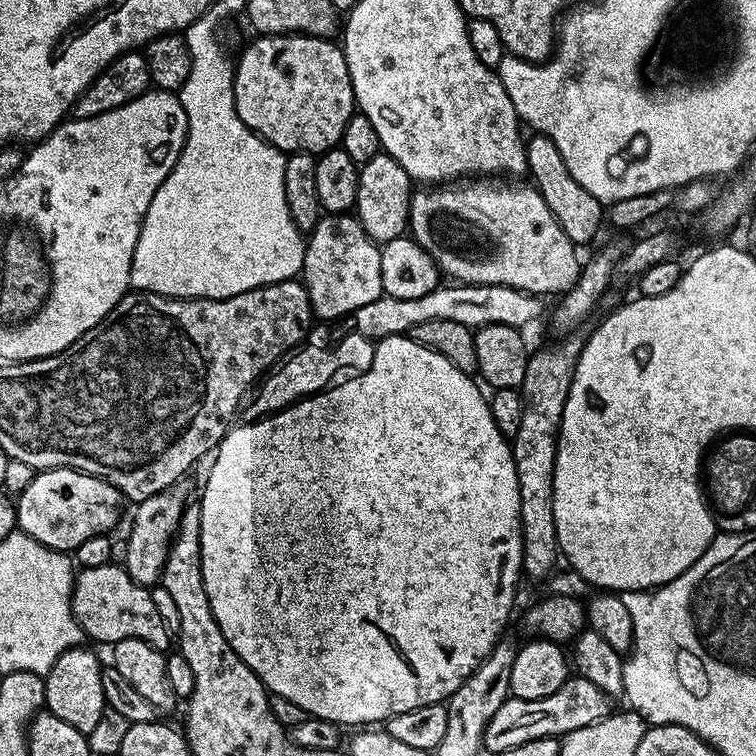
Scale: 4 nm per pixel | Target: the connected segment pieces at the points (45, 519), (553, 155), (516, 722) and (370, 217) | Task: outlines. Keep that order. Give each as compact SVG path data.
M45 468L32 477L30 486L15 501L19 531L42 542L42 546L65 554L75 553L86 538L111 533L120 520L120 492L110 482L73 468Z
M532 134L526 140L526 162L528 163L528 172L534 181L534 187L540 191L550 214L566 230L566 238L570 238L573 244L583 246L588 244L600 232L600 223L603 225L606 220L605 205L600 203L590 190L582 190L578 182L566 170L566 162L562 162L562 154L558 154L558 146L550 142L550 138L539 134Z
M579 674L569 675L568 681L558 686L550 698L504 700L484 731L485 749L489 753L503 754L506 750L514 750L514 746L522 746L522 742L534 742L547 736L563 738L582 726L590 726L609 716L613 711L612 704L613 701L598 686L594 686L594 682Z
M381 151L370 162L359 165L358 194L354 215L359 220L371 240L383 246L394 238L409 231L408 215L414 191L414 181L408 177L406 170L394 162L385 151Z

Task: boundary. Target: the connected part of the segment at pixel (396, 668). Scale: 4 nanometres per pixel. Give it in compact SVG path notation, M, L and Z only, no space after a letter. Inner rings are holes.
M411 335L391 336L385 340L378 340L375 341L375 347L374 362L371 363L370 370L366 370L365 373L349 375L325 388L324 391L297 400L295 404L272 416L240 422L229 428L211 457L212 469L204 480L204 493L198 501L202 582L206 586L206 598L210 598L210 610L226 642L230 642L234 654L238 654L238 658L242 658L242 662L246 662L246 666L254 670L254 674L264 683L272 696L290 698L290 702L302 706L302 710L309 717L317 716L337 726L345 726L344 724L376 726L381 722L387 722L394 714L406 714L406 710L418 710L418 706L443 704L448 701L456 693L458 686L462 686L462 682L466 682L466 678L470 678L470 674L474 674L474 670L482 666L482 662L491 654L494 646L501 643L503 636L500 635L503 634L504 627L512 616L512 603L516 600L516 583L522 580L522 522L520 521L522 502L518 498L518 474L514 470L509 437L504 436L502 430L498 430L498 426L494 426L494 414L490 414L488 396L480 393L481 385L469 373L458 370L458 366L454 366L454 362L446 359L441 352L435 352L414 342Z

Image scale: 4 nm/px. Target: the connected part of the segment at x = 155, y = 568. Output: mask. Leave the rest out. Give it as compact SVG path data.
M173 486L139 501L132 516L132 529L128 532L128 549L124 552L122 565L134 582L152 586L160 579L166 566L168 551L172 548L172 539L180 528L180 519L186 507L183 487Z

